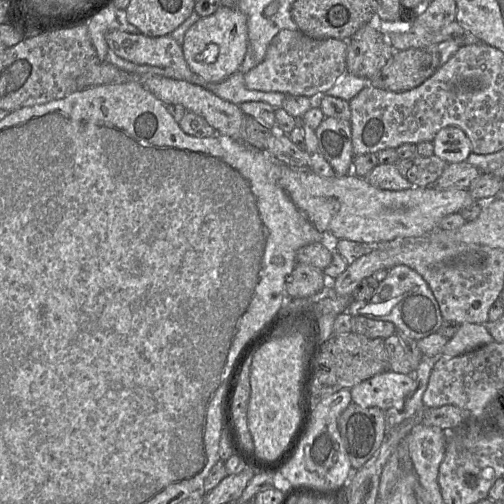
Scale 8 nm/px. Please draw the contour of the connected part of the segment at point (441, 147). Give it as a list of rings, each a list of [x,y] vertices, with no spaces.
[[[456,126],[442,128],[434,137],[434,154],[447,164],[467,161],[472,153],[469,138]]]

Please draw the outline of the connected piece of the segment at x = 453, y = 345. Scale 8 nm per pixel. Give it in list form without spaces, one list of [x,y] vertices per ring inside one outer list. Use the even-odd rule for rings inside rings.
[[[464,323],[447,341],[442,351],[444,357],[456,357],[494,341],[487,325]]]

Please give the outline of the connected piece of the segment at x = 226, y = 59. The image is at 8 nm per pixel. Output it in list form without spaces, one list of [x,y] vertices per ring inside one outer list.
[[[221,6],[212,15],[200,18],[186,32],[183,54],[190,69],[207,82],[217,83],[239,71],[248,49],[248,19],[237,8]]]

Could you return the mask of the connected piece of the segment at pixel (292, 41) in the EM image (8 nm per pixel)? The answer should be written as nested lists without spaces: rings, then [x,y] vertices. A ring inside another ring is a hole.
[[[283,29],[271,40],[264,60],[244,74],[248,89],[311,97],[325,93],[346,72],[348,41],[314,39],[299,30]]]

